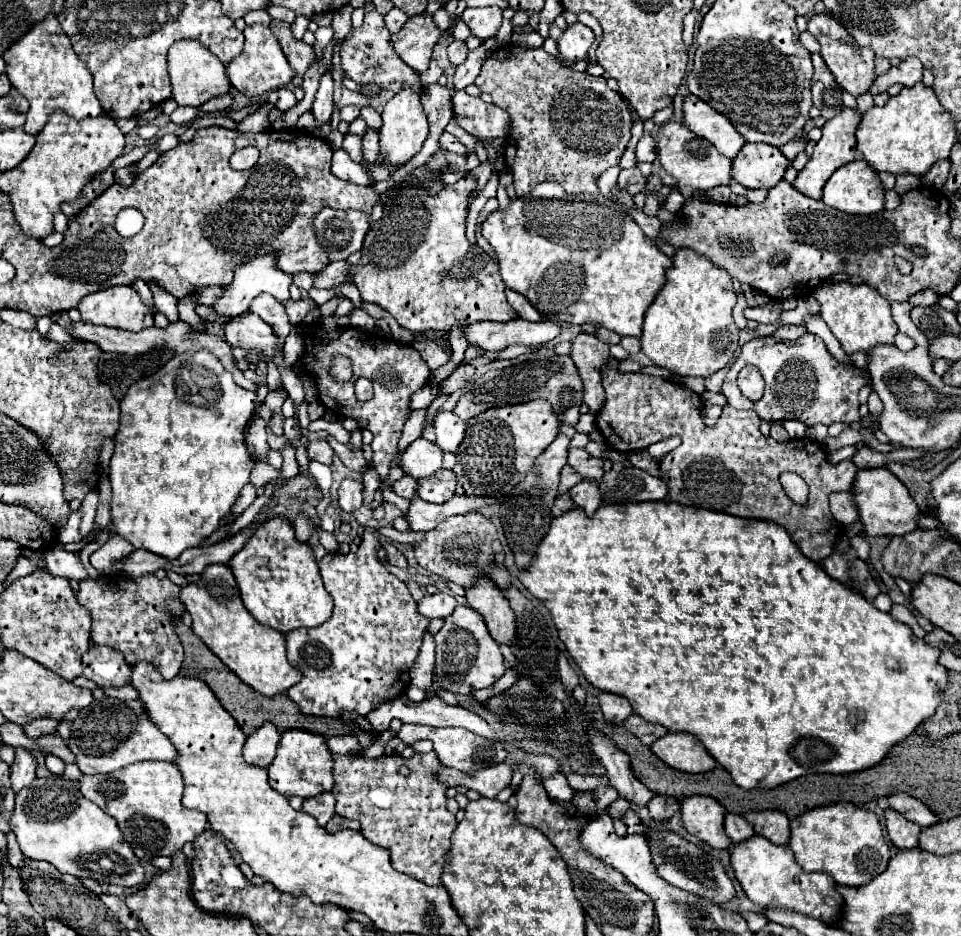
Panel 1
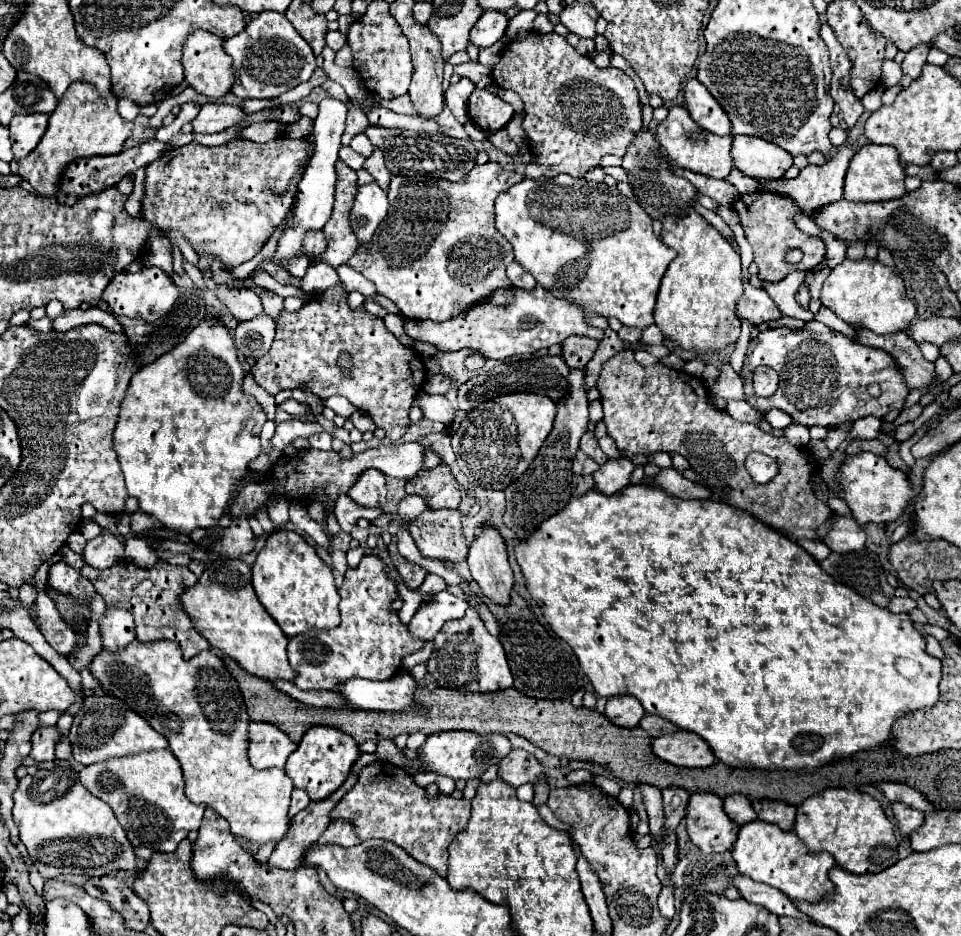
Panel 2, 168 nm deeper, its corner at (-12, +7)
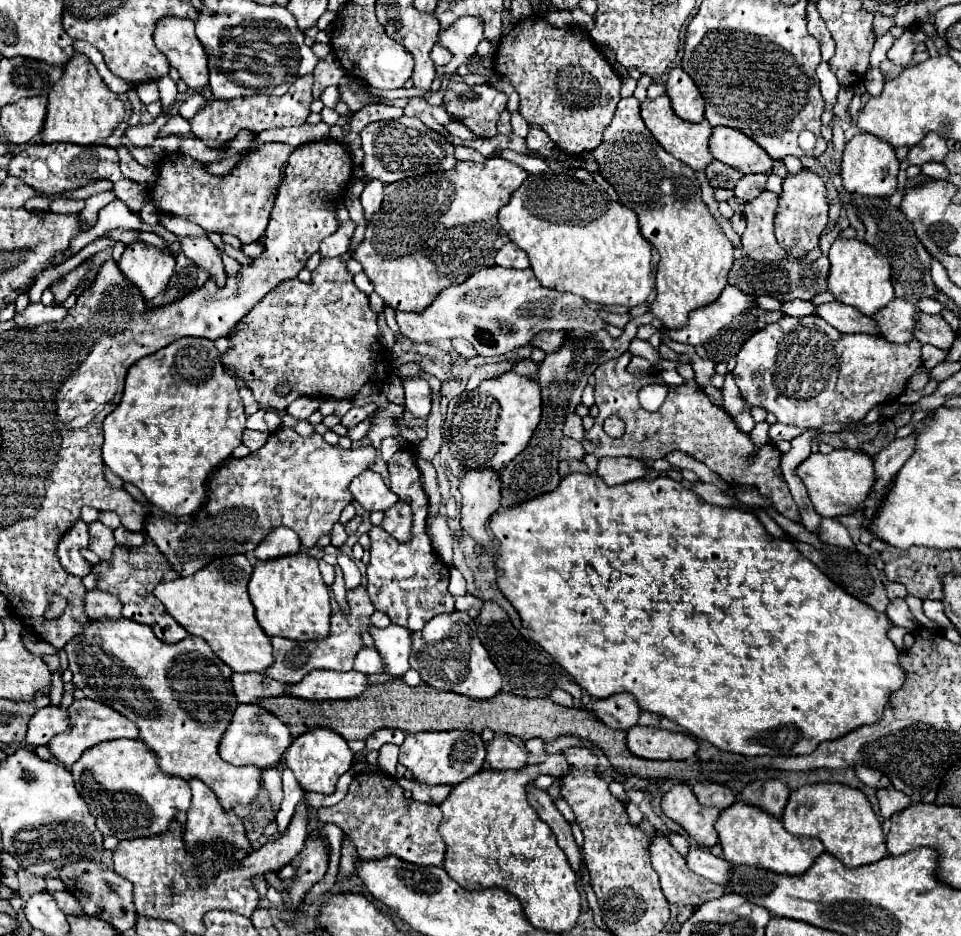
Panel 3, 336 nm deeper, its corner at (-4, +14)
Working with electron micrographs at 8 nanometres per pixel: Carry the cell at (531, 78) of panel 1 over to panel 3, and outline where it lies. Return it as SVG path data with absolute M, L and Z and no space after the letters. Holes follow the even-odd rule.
M530 16L520 20L496 46L494 52L494 72L506 76L520 96L520 114L528 124L536 124L548 134L548 138L566 154L582 156L600 146L600 138L612 122L616 104L620 100L622 80L612 70L606 56L594 46L590 34L582 28L554 28L542 16Z

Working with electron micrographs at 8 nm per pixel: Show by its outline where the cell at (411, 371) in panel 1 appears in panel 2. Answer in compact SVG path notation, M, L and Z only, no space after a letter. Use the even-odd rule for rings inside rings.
M342 283L322 291L318 295L312 295L310 301L306 301L294 313L288 313L282 309L280 317L276 321L276 337L274 337L272 349L266 355L262 355L260 359L256 359L256 365L250 369L250 373L252 373L254 381L272 397L278 391L284 391L284 389L292 391L302 385L320 399L328 399L332 395L342 395L354 407L368 413L372 417L372 421L376 423L376 427L382 427L386 431L386 439L390 439L390 441L398 441L406 433L406 429L410 425L410 419L408 419L410 405L416 399L418 391L422 389L424 375L426 375L420 357L412 349L406 349L404 345L400 345L400 341L384 327L382 319L370 315L364 307L352 309L348 305L348 293ZM340 353L348 353L352 359L352 369L348 373L342 371L338 365Z

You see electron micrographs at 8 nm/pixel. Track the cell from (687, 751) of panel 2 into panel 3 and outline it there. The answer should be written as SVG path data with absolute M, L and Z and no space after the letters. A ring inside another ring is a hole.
M634 726L626 740L632 754L650 760L688 760L698 752L698 742L692 736L662 728Z

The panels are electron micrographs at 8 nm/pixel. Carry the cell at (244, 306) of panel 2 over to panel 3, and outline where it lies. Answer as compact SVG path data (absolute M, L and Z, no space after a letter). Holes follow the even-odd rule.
M180 238L180 242L186 258L190 258L200 270L208 272L216 286L224 286L228 276L220 258L220 250L208 238Z

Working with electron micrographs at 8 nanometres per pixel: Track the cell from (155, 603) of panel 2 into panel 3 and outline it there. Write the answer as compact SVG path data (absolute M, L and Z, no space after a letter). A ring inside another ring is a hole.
M146 540L138 548L116 546L116 550L112 552L112 560L92 564L92 574L96 574L96 580L98 580L96 586L104 592L114 594L124 604L124 610L122 610L124 618L136 620L140 624L148 624L148 626L152 626L154 634L162 642L176 644L176 642L184 640L188 636L188 632L164 610L164 604L152 594L168 570L172 570L170 564L166 562L164 554L160 554L160 550L156 550L156 544L152 540Z

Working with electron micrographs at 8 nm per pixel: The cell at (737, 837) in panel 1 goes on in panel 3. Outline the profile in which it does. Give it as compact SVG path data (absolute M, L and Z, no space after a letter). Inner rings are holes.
M696 782L694 794L698 796L698 802L702 806L718 808L718 810L726 810L738 800L736 794L728 786L718 784L718 782Z

